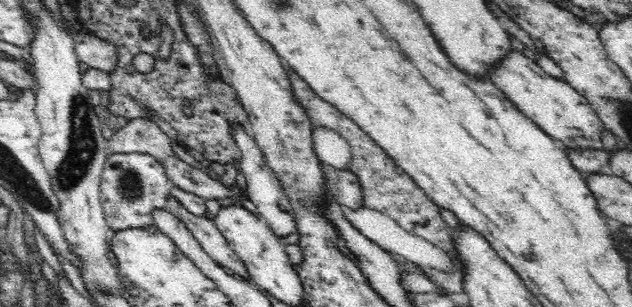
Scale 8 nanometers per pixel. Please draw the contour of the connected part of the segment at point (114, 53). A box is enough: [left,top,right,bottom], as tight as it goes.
[73,30,119,73]

